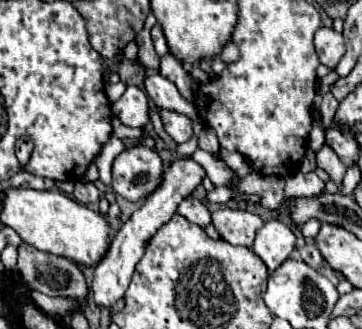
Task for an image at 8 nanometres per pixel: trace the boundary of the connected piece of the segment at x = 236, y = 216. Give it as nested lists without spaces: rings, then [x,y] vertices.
[[[220,208],[212,212],[212,224],[218,230],[220,238],[230,242],[232,246],[252,246],[256,230],[264,224],[264,220],[248,210],[232,210]]]

